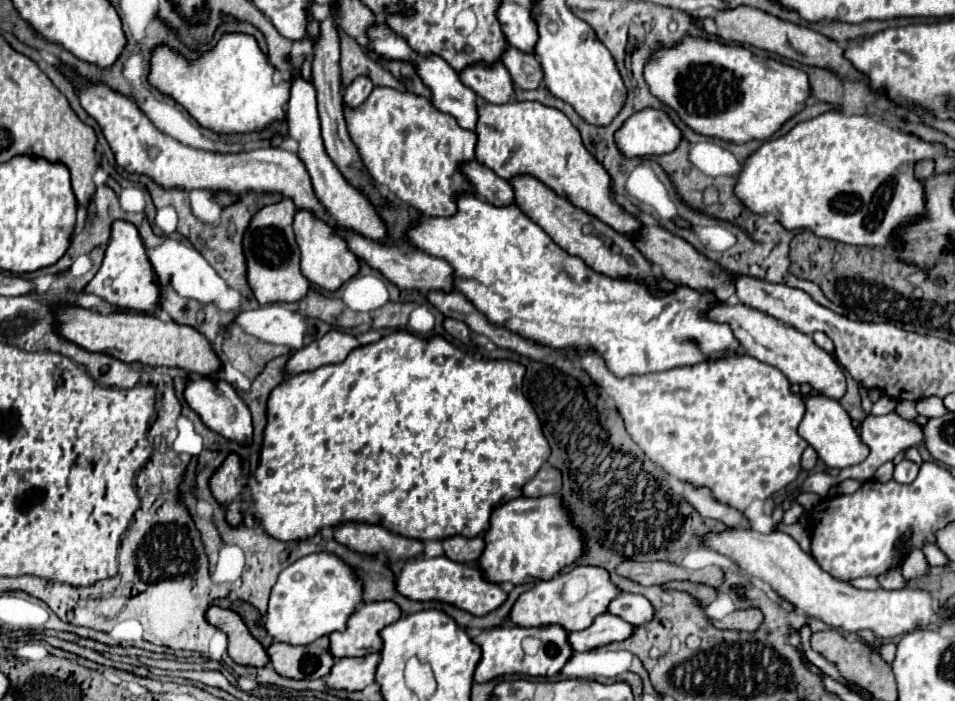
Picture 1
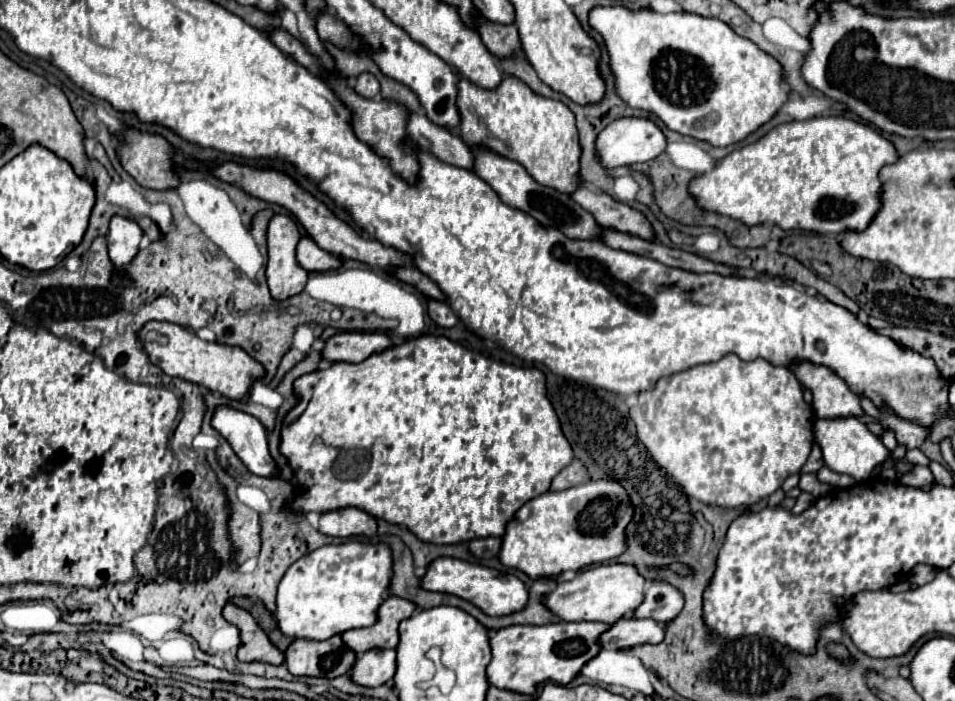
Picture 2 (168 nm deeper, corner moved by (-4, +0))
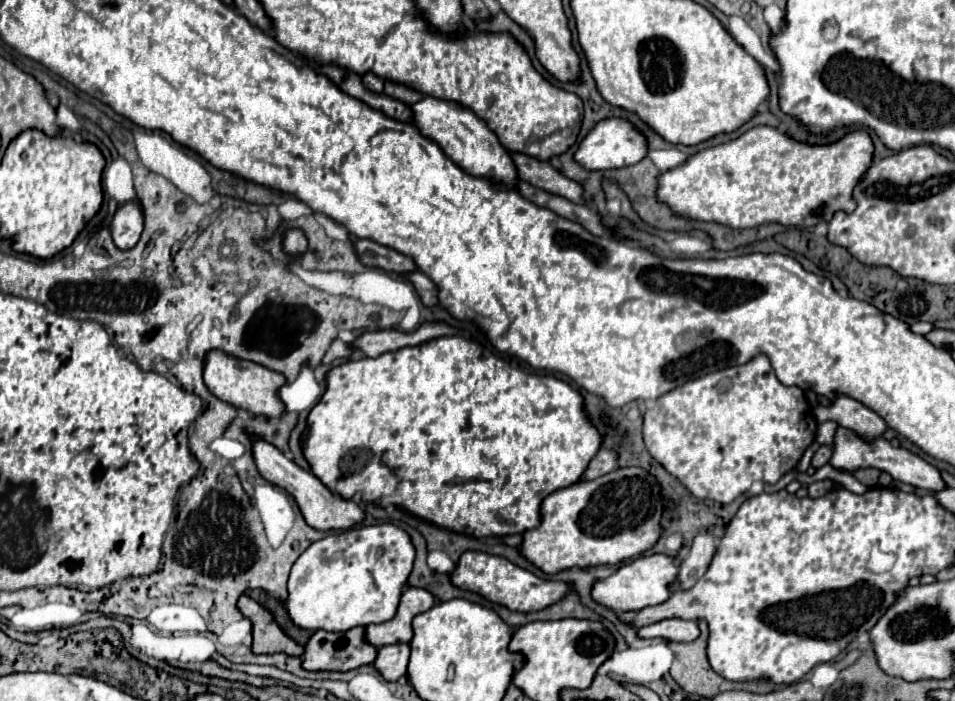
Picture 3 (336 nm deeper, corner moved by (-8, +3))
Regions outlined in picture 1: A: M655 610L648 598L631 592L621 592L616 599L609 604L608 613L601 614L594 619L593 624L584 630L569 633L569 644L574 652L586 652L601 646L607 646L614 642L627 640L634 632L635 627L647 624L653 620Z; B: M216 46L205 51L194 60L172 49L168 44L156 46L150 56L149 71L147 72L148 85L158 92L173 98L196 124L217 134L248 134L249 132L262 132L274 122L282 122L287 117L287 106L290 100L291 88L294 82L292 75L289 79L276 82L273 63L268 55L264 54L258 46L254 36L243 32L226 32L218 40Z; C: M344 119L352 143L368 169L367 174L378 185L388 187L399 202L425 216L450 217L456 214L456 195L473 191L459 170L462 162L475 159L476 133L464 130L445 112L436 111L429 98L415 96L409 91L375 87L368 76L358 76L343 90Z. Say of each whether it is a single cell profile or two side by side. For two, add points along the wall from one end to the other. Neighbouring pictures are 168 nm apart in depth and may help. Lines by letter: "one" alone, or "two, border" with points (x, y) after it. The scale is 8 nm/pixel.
A: two, border (608, 613), (619, 615), (635, 626)
B: one
C: two, border (375, 87), (355, 107), (349, 106), (345, 102), (343, 103)

